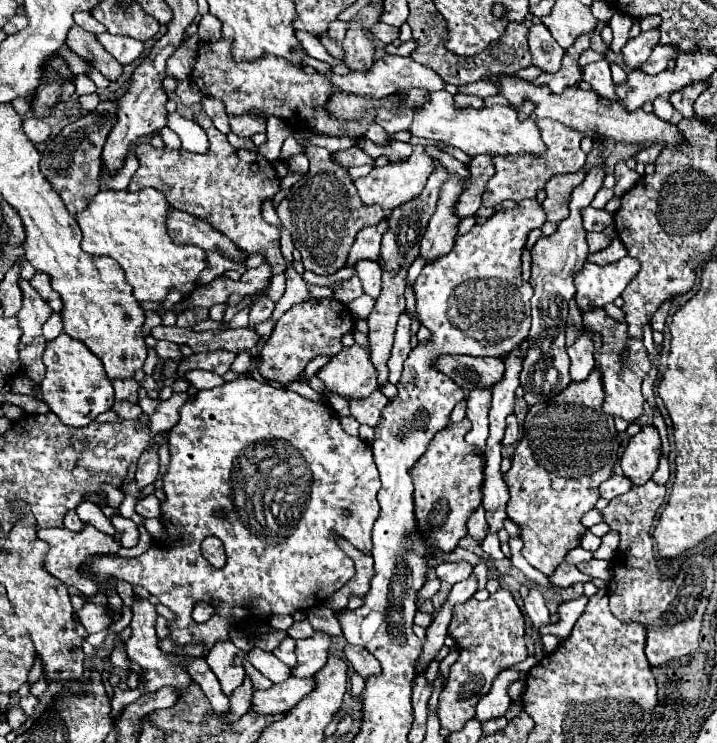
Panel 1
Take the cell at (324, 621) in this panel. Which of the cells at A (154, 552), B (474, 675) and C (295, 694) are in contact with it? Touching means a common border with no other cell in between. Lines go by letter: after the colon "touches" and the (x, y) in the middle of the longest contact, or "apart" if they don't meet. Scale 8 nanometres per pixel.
A: touches (314, 605)
B: apart
C: apart

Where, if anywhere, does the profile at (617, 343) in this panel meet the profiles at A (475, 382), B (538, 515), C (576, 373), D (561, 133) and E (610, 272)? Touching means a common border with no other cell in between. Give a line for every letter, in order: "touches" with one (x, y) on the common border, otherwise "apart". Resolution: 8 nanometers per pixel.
A: apart
B: touches (603, 394)
C: touches (594, 358)
D: apart
E: touches (593, 309)

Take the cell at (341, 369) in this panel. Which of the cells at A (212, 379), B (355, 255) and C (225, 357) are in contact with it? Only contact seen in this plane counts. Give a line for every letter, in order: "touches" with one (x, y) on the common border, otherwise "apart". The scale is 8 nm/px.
A: apart
B: apart
C: apart

